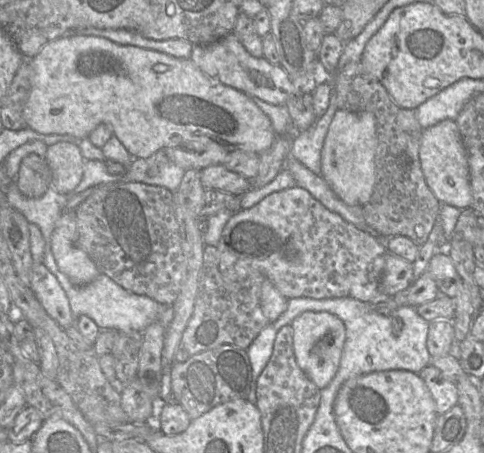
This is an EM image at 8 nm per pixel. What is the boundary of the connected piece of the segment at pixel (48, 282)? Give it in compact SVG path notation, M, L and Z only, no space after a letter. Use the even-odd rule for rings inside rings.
M43 263L33 264L30 287L48 315L61 328L67 329L75 324L76 318L64 289Z

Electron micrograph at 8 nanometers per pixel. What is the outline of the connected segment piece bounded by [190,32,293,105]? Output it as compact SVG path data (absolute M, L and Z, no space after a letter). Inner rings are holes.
M233 32L211 44L193 45L190 59L209 77L218 80L224 85L244 92L252 98L259 98L270 104L285 105L289 94L292 92L292 80L285 69L280 65L271 64L264 57L253 57L248 53Z

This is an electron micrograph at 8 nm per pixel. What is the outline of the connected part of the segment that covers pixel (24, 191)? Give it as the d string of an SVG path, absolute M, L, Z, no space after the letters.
M31 153L23 158L18 175L13 180L23 196L36 199L51 186L51 171L45 158Z

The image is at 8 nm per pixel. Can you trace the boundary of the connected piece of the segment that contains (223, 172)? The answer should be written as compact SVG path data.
M212 165L202 169L201 182L205 189L220 190L233 196L242 196L251 189L248 179L223 165Z

